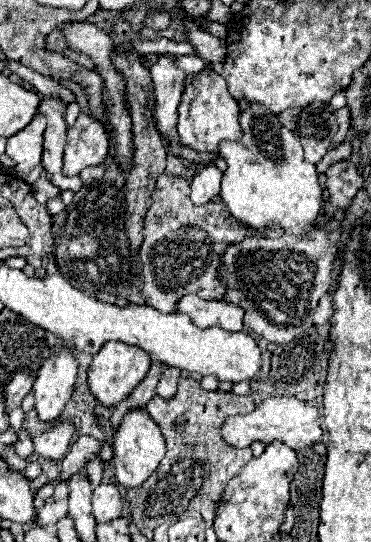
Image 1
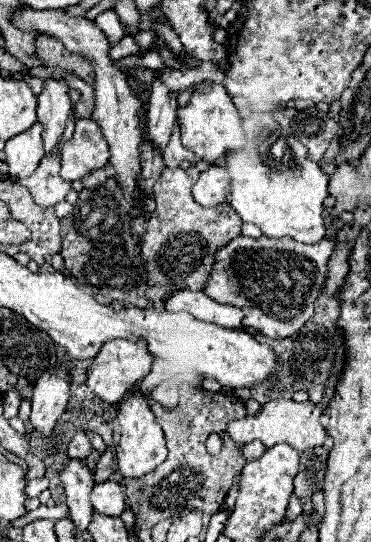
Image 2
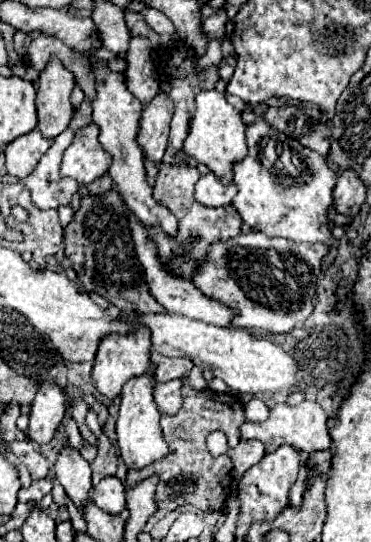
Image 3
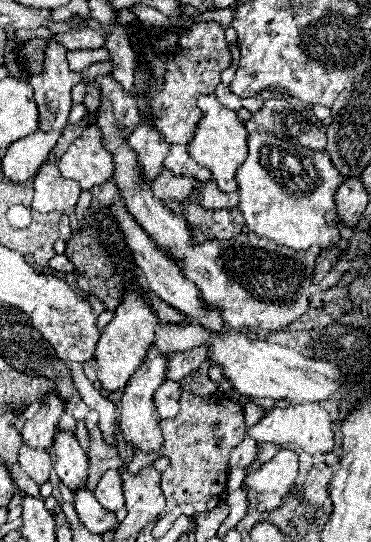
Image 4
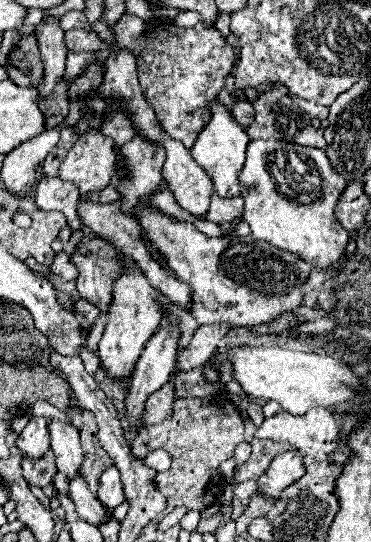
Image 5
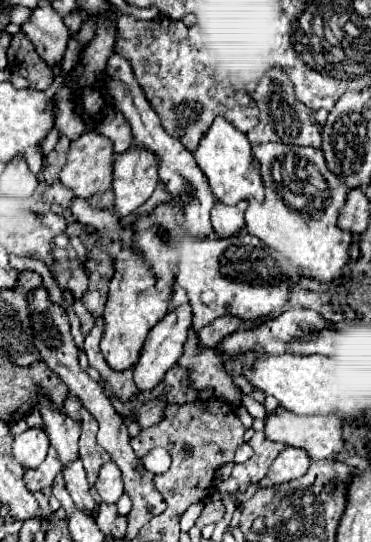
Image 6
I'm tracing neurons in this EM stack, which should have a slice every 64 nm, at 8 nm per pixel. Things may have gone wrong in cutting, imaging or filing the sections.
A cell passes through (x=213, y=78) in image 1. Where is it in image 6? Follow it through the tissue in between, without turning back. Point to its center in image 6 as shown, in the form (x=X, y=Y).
(x=225, y=155)

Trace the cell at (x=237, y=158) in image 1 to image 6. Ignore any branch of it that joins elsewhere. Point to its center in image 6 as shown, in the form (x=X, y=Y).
(x=299, y=217)

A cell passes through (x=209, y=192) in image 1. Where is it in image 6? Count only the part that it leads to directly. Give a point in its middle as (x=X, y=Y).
(x=227, y=220)

